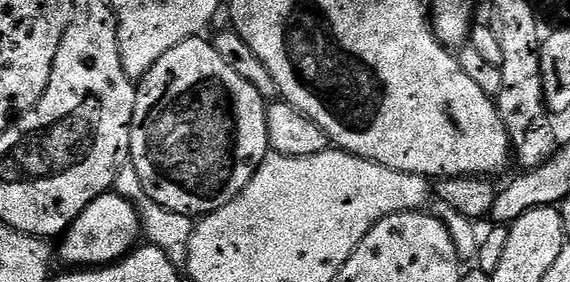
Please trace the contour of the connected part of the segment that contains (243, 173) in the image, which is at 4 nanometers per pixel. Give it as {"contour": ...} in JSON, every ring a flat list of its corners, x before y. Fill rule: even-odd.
{"contour":[[193,38,166,50,139,81,130,130,130,167,138,170,144,194,158,206,183,216,199,218,218,210,254,178,258,166,270,155,268,104,259,90,229,66,222,54,204,38]]}

